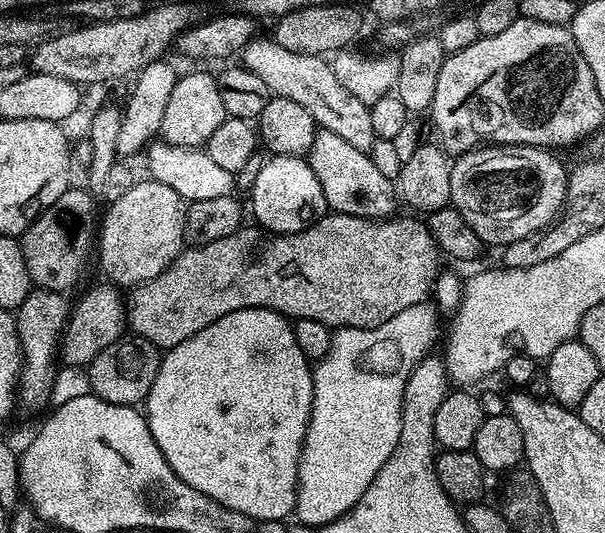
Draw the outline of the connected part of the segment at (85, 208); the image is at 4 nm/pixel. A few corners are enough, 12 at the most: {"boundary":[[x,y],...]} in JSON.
{"boundary":[[69,188],[20,237],[36,287],[68,293],[95,248],[98,201]]}

